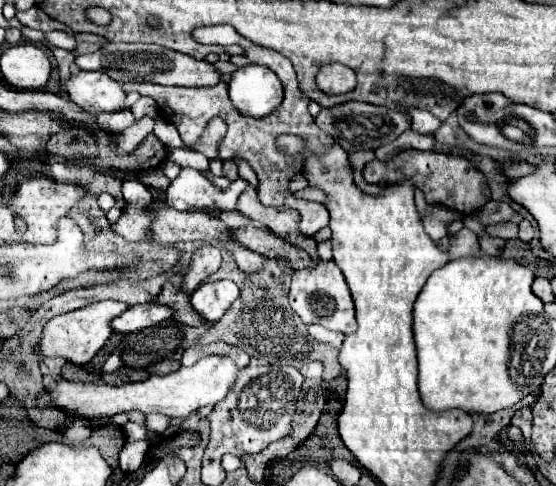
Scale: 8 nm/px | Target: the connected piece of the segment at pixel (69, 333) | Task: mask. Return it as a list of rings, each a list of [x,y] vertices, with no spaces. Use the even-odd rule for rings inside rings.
[[[102,300],[102,302],[92,302],[90,306],[84,306],[80,310],[72,310],[68,314],[48,320],[48,326],[44,326],[44,334],[40,340],[40,358],[62,356],[74,364],[90,362],[94,354],[104,346],[104,342],[114,334],[112,320],[124,314],[128,308],[130,308],[128,302]]]

